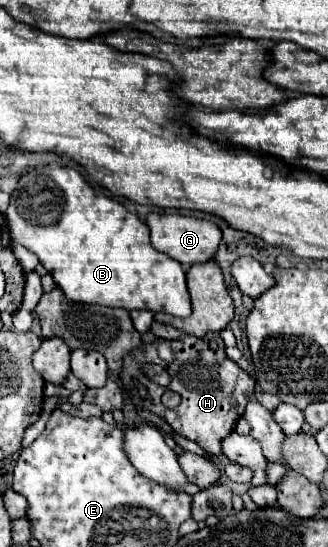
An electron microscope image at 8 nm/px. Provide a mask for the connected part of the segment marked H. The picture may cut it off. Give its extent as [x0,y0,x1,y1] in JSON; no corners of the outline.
[133,333,255,455]

